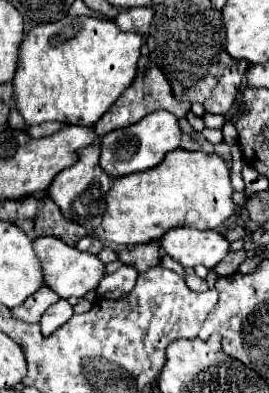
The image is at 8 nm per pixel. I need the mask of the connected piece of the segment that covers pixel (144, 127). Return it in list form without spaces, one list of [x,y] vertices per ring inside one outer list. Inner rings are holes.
[[[155,111],[145,115],[139,123],[133,123],[129,127],[111,131],[101,139],[101,167],[111,175],[111,177],[121,177],[127,173],[135,171],[145,171],[155,165],[159,165],[165,157],[167,151],[179,149],[181,145],[181,125],[175,115],[169,111]]]

